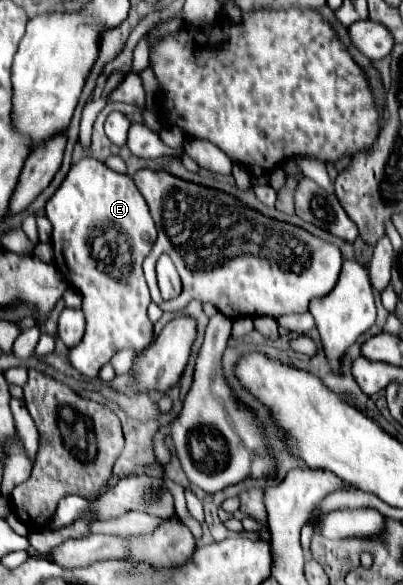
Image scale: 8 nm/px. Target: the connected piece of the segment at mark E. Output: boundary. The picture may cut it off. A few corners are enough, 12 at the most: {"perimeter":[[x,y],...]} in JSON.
{"perimeter":[[72,164],[46,202],[82,294],[82,376],[154,338],[156,226],[132,178]]}

